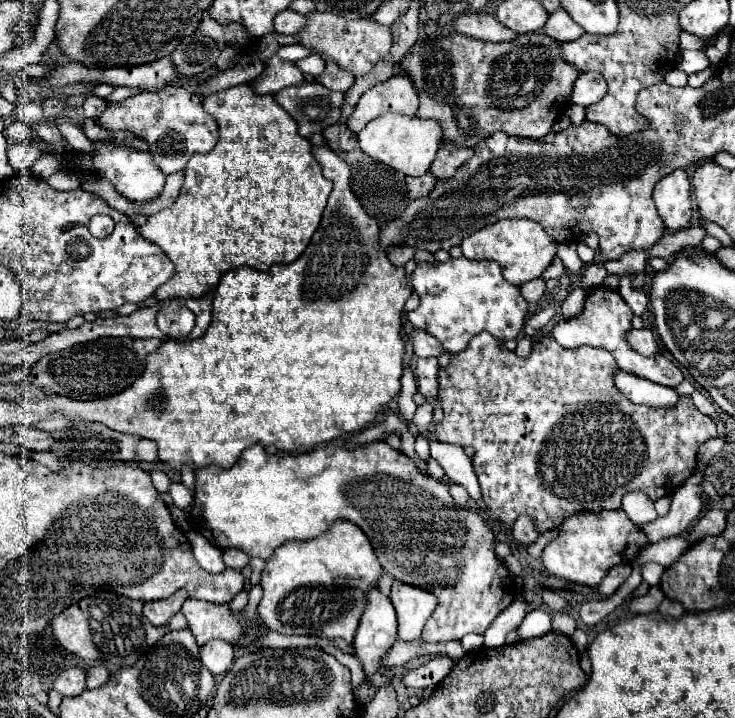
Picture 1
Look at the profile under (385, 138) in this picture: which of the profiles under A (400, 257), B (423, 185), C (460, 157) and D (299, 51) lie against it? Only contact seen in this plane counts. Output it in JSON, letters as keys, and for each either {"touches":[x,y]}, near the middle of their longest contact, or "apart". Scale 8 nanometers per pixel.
{"A":"apart","B":{"touches":[417,176]},"C":{"touches":[434,157]},"D":"apart"}

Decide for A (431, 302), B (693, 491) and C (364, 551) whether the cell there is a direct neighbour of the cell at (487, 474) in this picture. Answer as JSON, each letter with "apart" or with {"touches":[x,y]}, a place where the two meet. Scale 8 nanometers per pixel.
{"A":{"touches":[476,335]},"B":{"touches":[682,483]},"C":"apart"}

